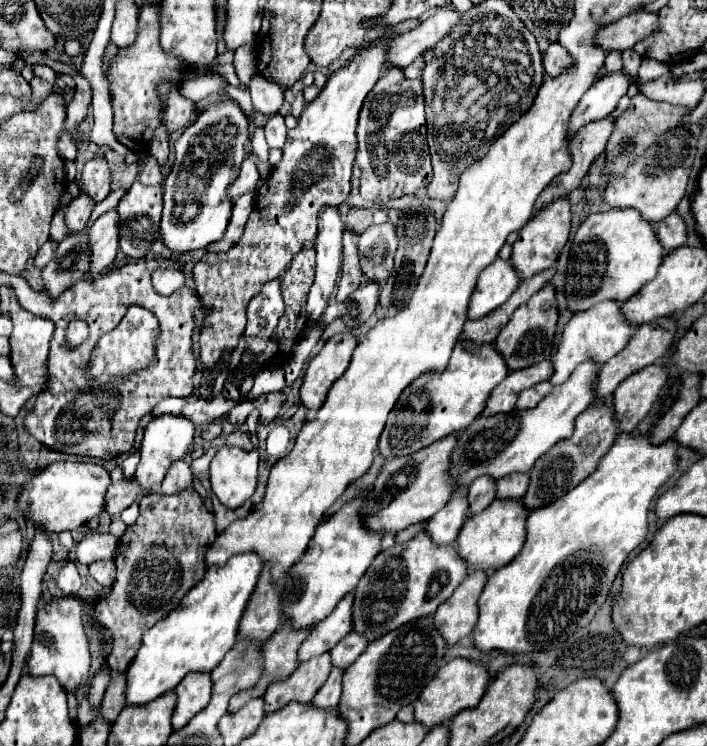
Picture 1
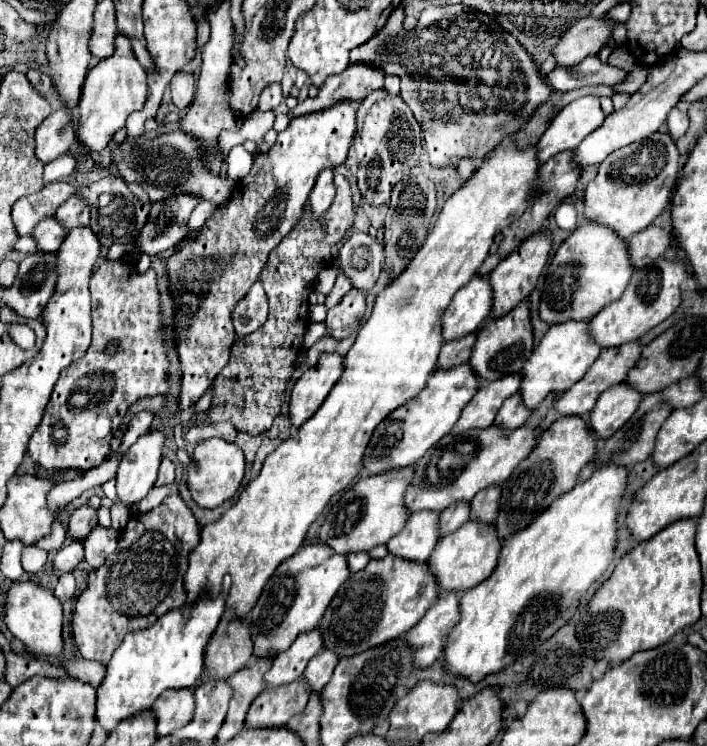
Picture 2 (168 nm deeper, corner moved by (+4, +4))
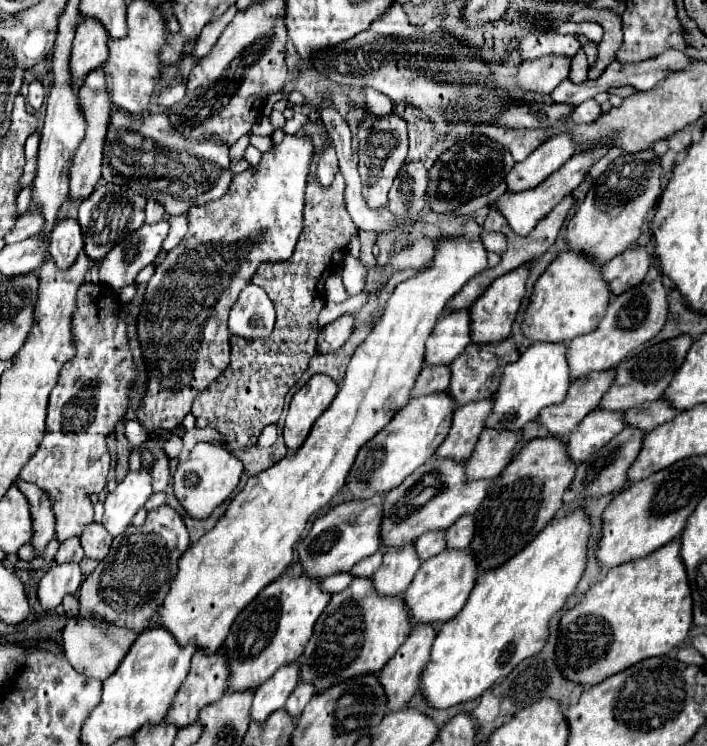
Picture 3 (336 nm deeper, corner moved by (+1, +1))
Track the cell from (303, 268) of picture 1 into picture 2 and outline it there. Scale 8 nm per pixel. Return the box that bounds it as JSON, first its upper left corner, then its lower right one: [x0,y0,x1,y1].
[209,174,355,436]

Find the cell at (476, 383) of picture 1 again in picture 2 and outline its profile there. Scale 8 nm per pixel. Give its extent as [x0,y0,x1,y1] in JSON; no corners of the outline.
[363,364,479,476]

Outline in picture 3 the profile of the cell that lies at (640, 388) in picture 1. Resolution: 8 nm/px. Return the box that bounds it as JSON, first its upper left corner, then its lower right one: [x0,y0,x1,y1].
[568,411,622,463]

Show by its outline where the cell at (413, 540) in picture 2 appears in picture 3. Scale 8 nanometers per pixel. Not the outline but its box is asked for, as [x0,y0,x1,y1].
[372,543,420,595]

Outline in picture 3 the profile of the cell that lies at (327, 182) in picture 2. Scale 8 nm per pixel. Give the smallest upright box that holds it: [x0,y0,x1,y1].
[316,147,338,187]

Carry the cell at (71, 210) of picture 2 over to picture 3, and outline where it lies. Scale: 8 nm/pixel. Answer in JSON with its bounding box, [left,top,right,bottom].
[50,221,82,269]

